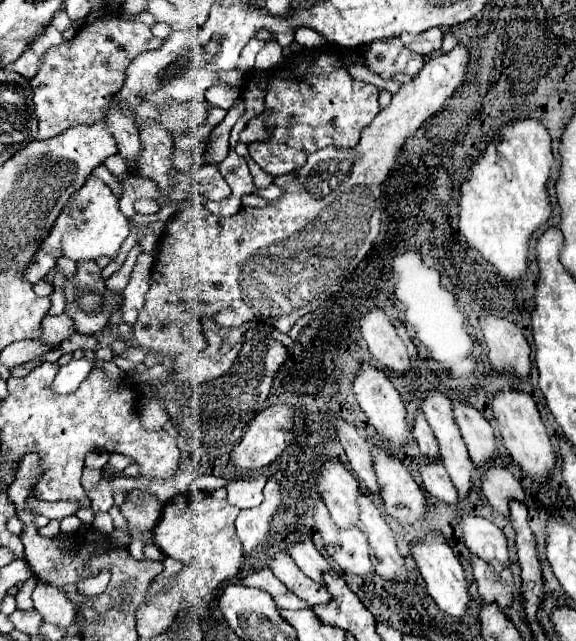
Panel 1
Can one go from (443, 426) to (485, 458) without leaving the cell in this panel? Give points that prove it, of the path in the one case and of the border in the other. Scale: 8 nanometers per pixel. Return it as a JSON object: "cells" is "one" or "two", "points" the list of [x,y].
{"cells":"two","points":[[451,398],[454,423],[457,423],[461,438],[465,441],[469,456],[477,469]]}

